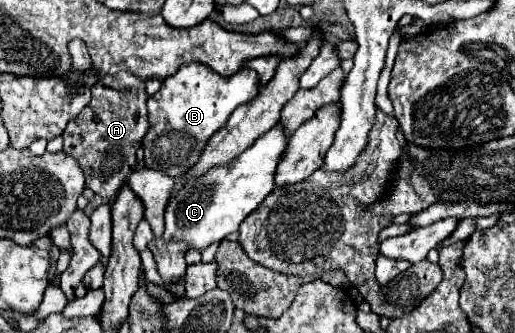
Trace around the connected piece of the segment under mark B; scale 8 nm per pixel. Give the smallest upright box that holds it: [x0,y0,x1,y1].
[142,64,260,178]

